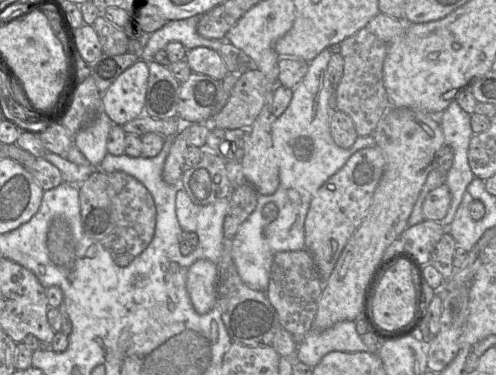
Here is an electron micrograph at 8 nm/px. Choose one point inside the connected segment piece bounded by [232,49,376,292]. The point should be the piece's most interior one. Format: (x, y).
(307, 156)

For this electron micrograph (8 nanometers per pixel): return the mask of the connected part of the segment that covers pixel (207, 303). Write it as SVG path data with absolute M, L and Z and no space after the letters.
M199 259L189 268L187 291L193 308L199 314L209 312L218 300L218 265L208 259Z

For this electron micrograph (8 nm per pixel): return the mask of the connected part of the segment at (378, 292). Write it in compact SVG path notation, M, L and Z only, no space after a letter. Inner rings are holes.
M400 260L377 281L368 302L368 321L379 332L400 329L412 320L414 299L410 264Z

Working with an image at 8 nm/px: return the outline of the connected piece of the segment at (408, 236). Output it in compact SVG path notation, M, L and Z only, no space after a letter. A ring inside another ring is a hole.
M423 220L407 228L400 235L403 249L399 252L419 269L429 263L430 255L436 244L446 232L441 221Z

